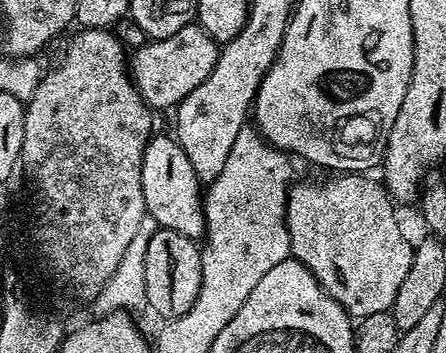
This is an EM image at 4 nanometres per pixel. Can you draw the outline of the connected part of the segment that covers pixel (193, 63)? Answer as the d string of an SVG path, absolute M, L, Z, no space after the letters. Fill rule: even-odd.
M198 22L185 25L185 29L177 29L173 37L153 39L144 44L130 60L129 70L139 96L152 109L178 107L181 100L189 97L189 93L193 93L193 89L197 89L197 85L201 85L201 81L213 73L220 49L220 44L215 43L209 33L201 30Z

